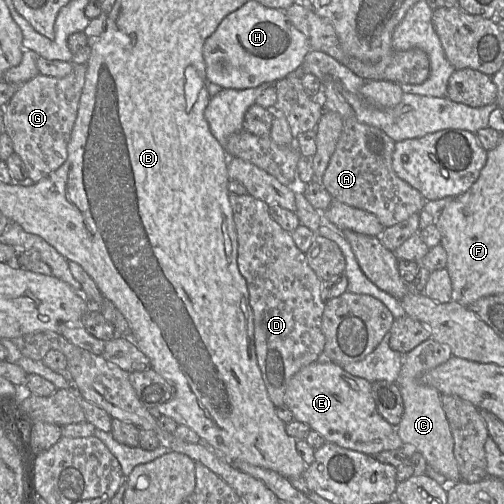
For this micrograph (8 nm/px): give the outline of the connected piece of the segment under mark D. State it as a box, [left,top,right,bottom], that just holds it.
[229,194,325,407]

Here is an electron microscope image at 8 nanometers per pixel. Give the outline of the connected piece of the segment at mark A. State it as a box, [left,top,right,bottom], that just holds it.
[311,82,427,228]

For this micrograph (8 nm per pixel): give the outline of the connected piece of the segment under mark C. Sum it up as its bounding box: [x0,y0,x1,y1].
[395,337,462,482]

